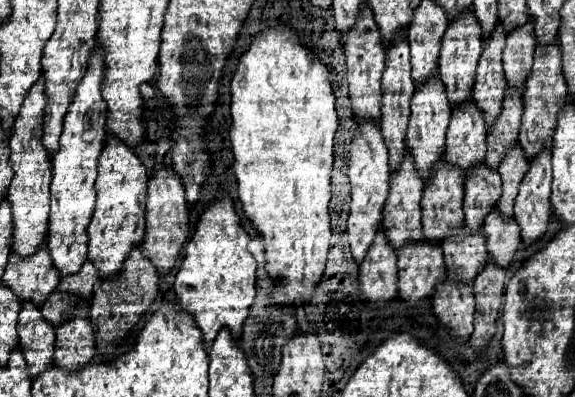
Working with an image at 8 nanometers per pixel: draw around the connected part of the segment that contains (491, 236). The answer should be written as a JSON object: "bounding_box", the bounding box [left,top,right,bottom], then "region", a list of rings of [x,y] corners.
{"bounding_box":[483,210,521,268],"region":[[[493,210],[485,218],[483,234],[487,240],[487,252],[493,260],[493,264],[497,264],[501,268],[509,268],[513,262],[513,256],[521,244],[517,222],[513,218],[505,220],[499,214],[499,210]]]}

